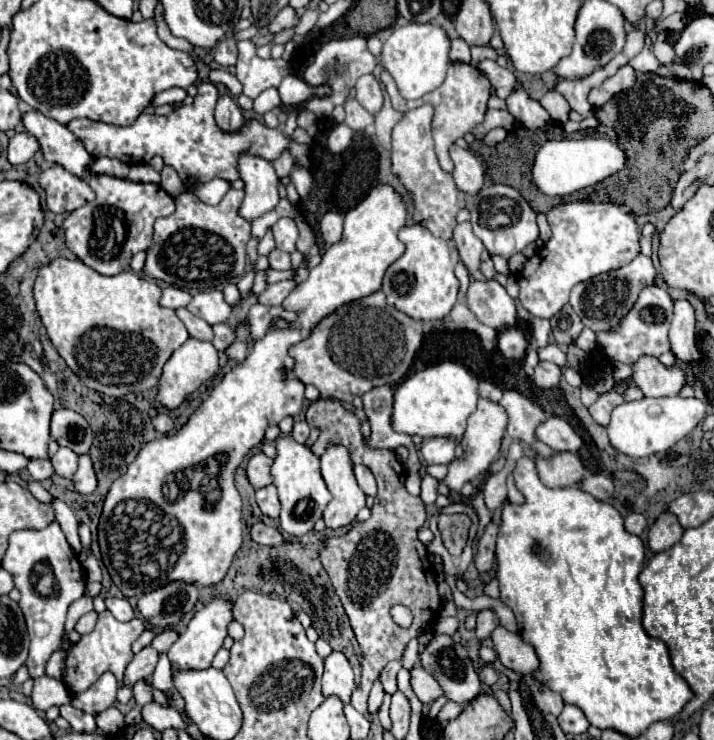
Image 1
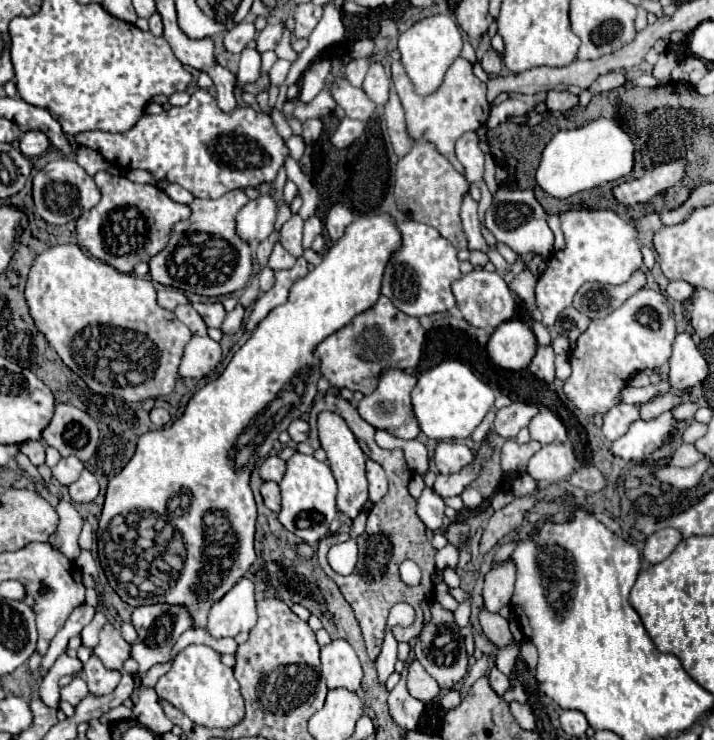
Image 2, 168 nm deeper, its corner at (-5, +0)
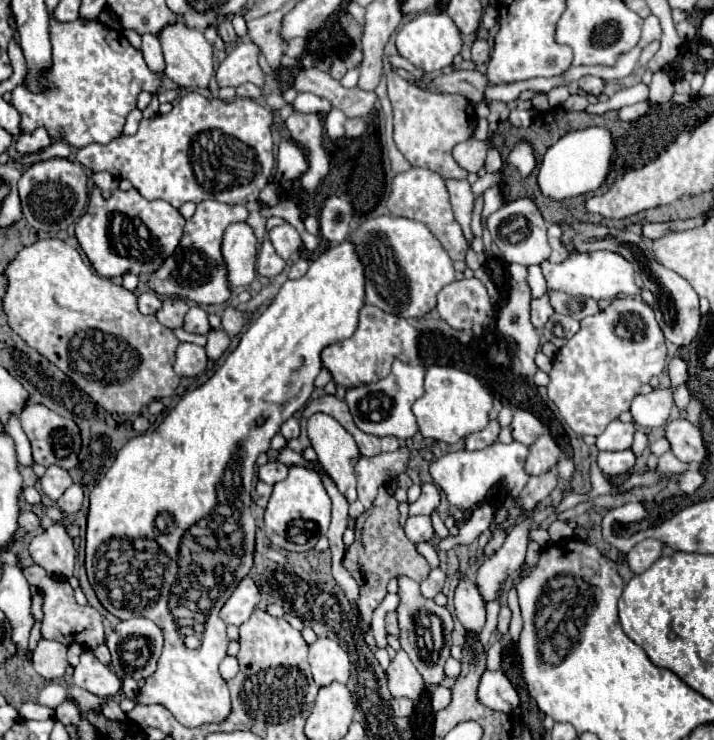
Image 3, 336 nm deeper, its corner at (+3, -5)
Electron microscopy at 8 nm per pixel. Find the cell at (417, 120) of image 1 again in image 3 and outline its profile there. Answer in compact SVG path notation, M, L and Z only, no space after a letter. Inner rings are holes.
M411 167L409 171L395 175L393 185L391 185L391 195L387 201L387 209L395 217L407 217L407 219L425 223L429 227L429 231L441 241L443 249L449 253L449 257L453 261L465 259L467 241L461 233L459 223L453 217L451 203L449 203L449 191L447 191L445 179L439 173L435 173L431 169L423 169L423 167Z

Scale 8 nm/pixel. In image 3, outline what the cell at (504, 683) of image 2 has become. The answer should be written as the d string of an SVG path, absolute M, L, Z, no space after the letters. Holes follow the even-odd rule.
M485 671L479 683L479 701L495 711L511 713L513 707L519 705L517 691L509 683L509 679L501 671Z

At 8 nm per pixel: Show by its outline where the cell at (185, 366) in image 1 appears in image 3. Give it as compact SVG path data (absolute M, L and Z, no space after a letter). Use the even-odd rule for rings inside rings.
M181 343L177 347L175 373L179 377L195 377L195 375L203 373L205 367L207 367L205 347L199 347L195 343Z

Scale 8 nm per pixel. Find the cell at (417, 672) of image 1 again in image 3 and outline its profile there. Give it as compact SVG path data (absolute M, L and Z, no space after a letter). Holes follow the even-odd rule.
M403 649L397 651L395 659L387 669L387 675L389 675L389 691L393 697L407 697L415 703L419 701L425 683Z

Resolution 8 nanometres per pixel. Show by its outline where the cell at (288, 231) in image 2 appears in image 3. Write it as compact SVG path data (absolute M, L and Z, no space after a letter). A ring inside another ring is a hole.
M289 223L273 227L269 231L269 241L273 243L277 255L283 257L285 261L291 259L291 255L301 247L301 237L299 237L297 229L293 225L289 225Z

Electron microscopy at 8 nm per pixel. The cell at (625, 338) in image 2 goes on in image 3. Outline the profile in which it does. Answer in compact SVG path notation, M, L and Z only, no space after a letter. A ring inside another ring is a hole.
M617 297L601 313L585 317L579 333L575 333L567 345L559 349L549 373L549 399L557 405L567 425L577 435L601 435L607 423L629 409L633 397L639 393L639 387L665 369L665 361L665 337L655 321L653 309L639 297ZM623 313L639 313L643 319L647 329L641 341L623 339L615 333Z

